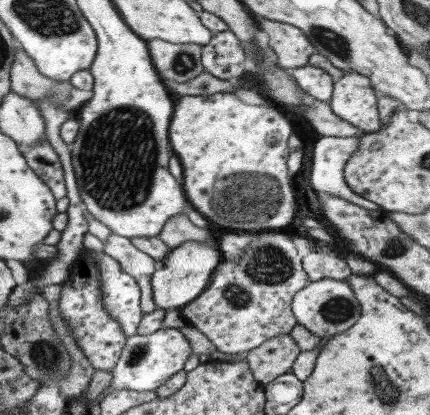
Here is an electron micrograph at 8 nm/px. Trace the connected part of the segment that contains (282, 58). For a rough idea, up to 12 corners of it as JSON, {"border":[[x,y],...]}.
{"border":[[255,16],[286,70],[317,52],[296,26]]}

